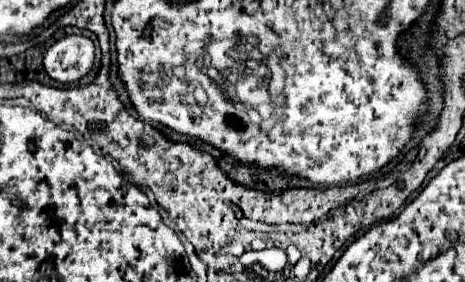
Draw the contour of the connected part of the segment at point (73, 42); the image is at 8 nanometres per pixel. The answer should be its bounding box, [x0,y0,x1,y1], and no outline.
[44,34,94,82]

